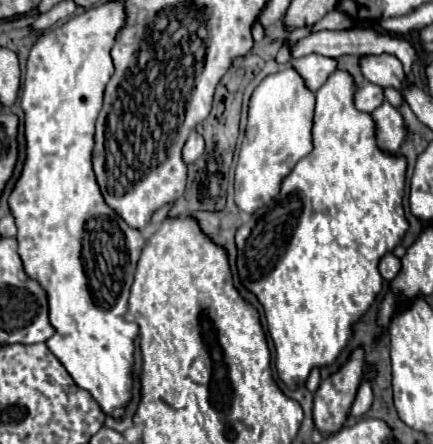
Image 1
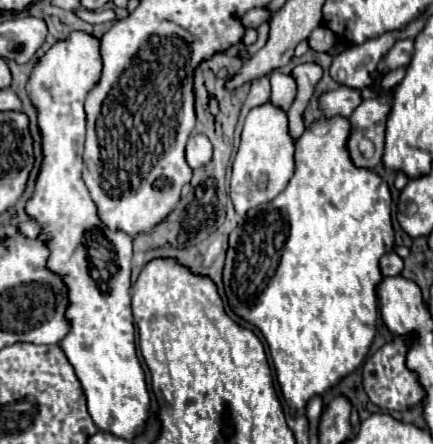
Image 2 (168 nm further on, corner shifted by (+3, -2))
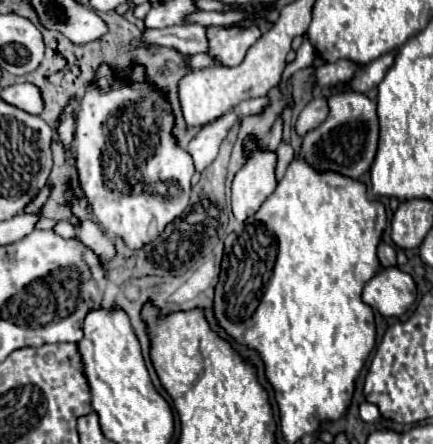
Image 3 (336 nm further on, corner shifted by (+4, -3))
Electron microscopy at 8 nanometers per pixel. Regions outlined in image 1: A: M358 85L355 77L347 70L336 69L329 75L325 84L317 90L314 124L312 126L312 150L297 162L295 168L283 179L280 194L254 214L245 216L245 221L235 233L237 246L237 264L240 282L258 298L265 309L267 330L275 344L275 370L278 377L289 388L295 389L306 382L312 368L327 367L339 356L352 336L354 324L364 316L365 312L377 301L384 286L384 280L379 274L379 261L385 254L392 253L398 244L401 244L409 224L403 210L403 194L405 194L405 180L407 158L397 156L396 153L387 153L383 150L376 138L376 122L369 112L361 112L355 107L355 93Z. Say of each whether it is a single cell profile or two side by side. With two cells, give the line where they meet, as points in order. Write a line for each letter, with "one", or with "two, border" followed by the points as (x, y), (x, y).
A: one

